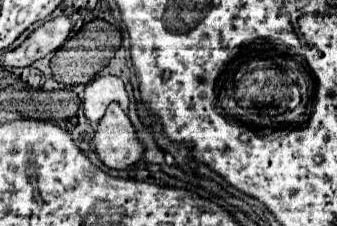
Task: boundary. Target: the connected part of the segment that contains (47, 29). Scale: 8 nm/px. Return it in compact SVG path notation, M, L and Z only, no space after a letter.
M67 16L53 18L35 28L19 46L19 66L29 66L49 52L59 50L65 44L71 28L73 26Z

